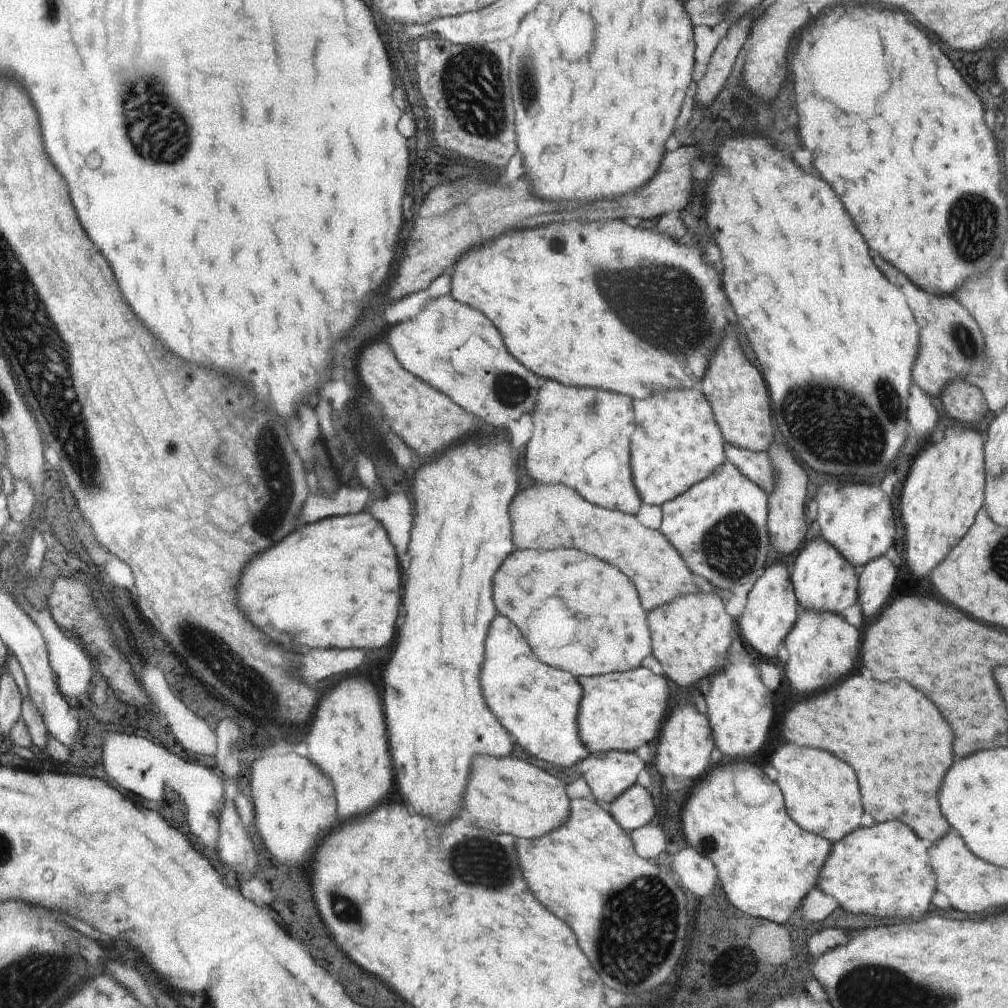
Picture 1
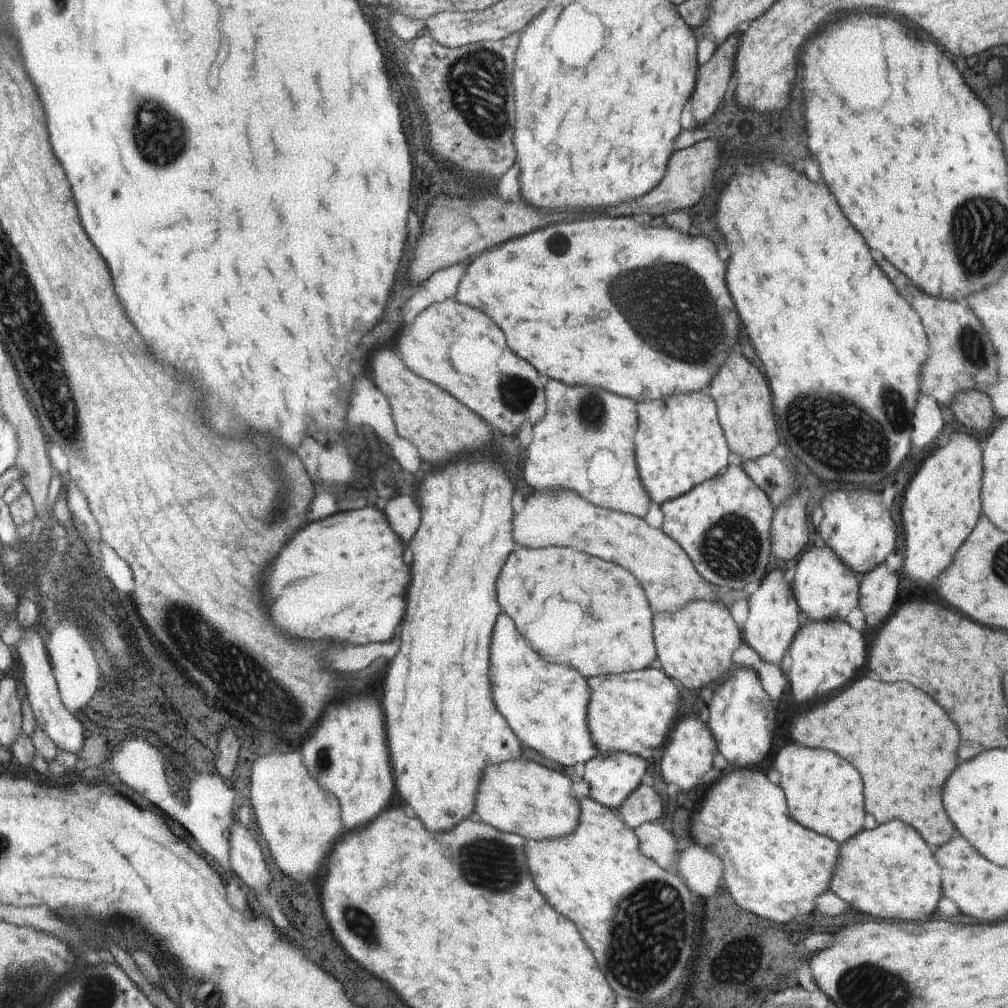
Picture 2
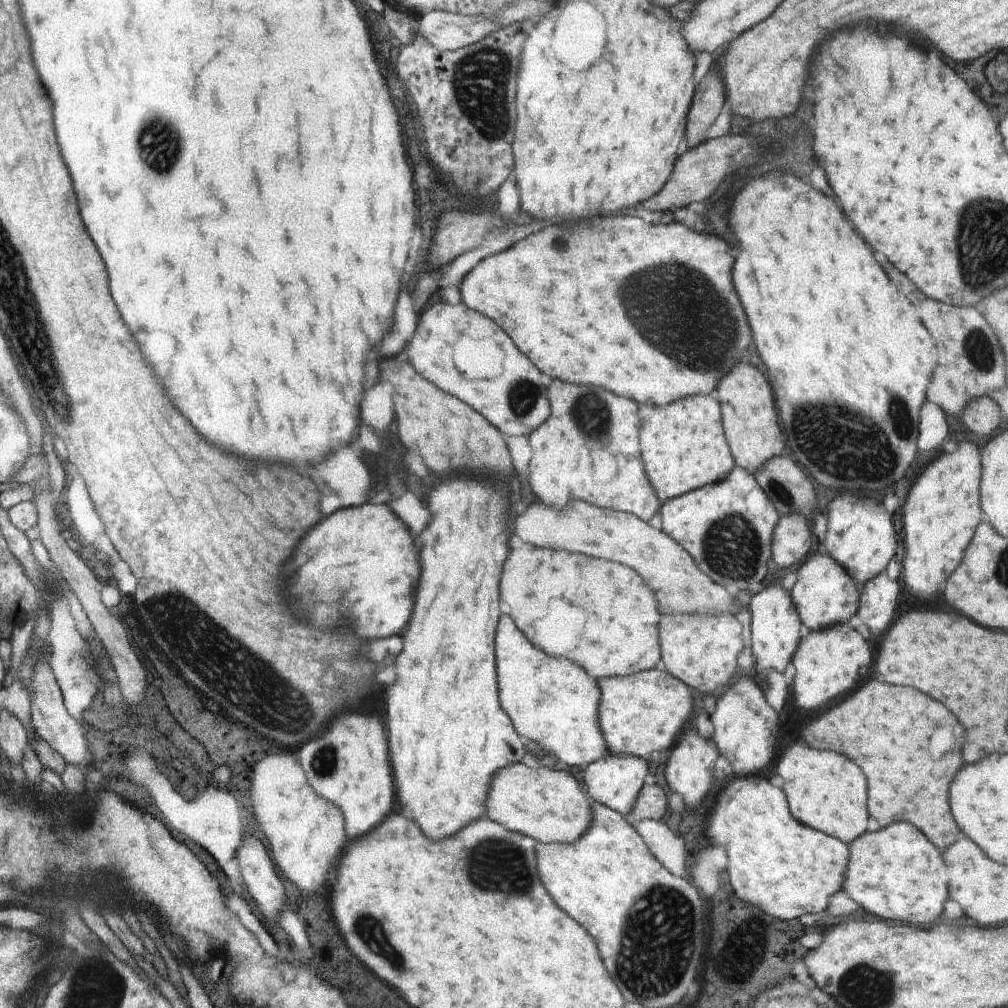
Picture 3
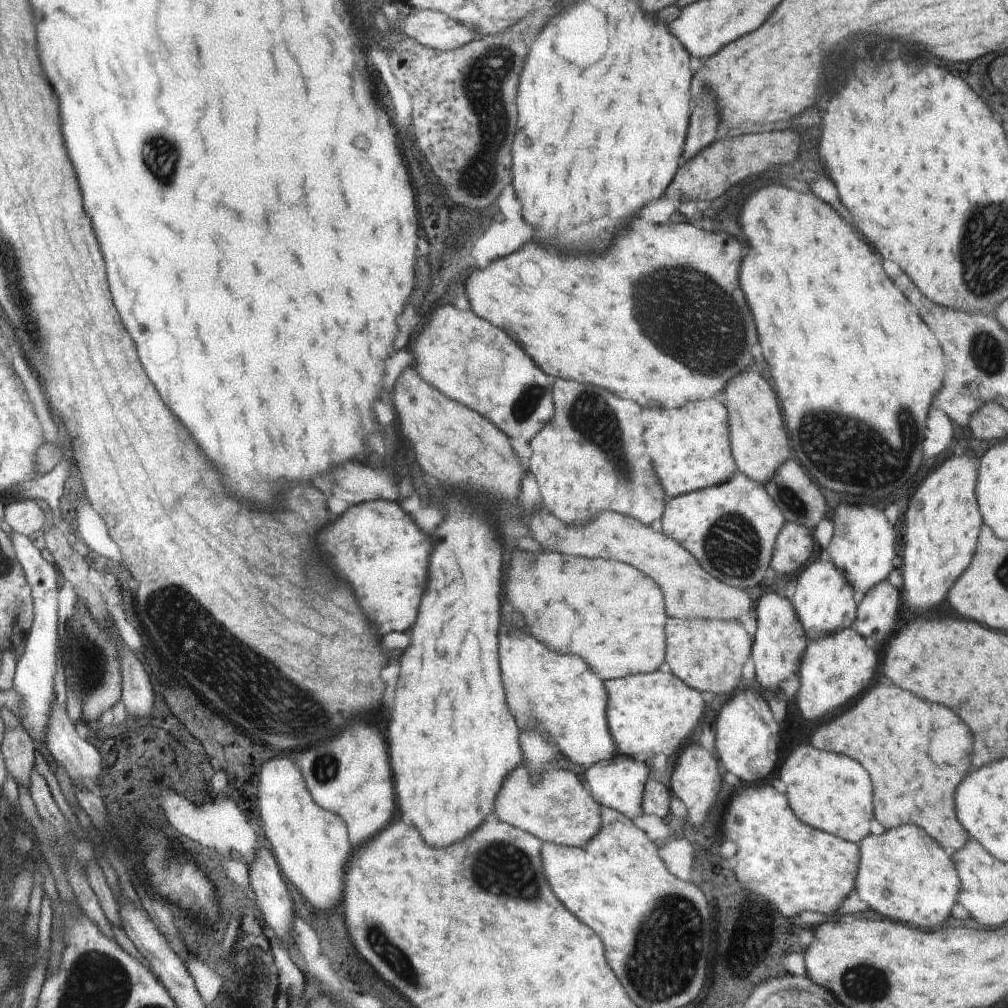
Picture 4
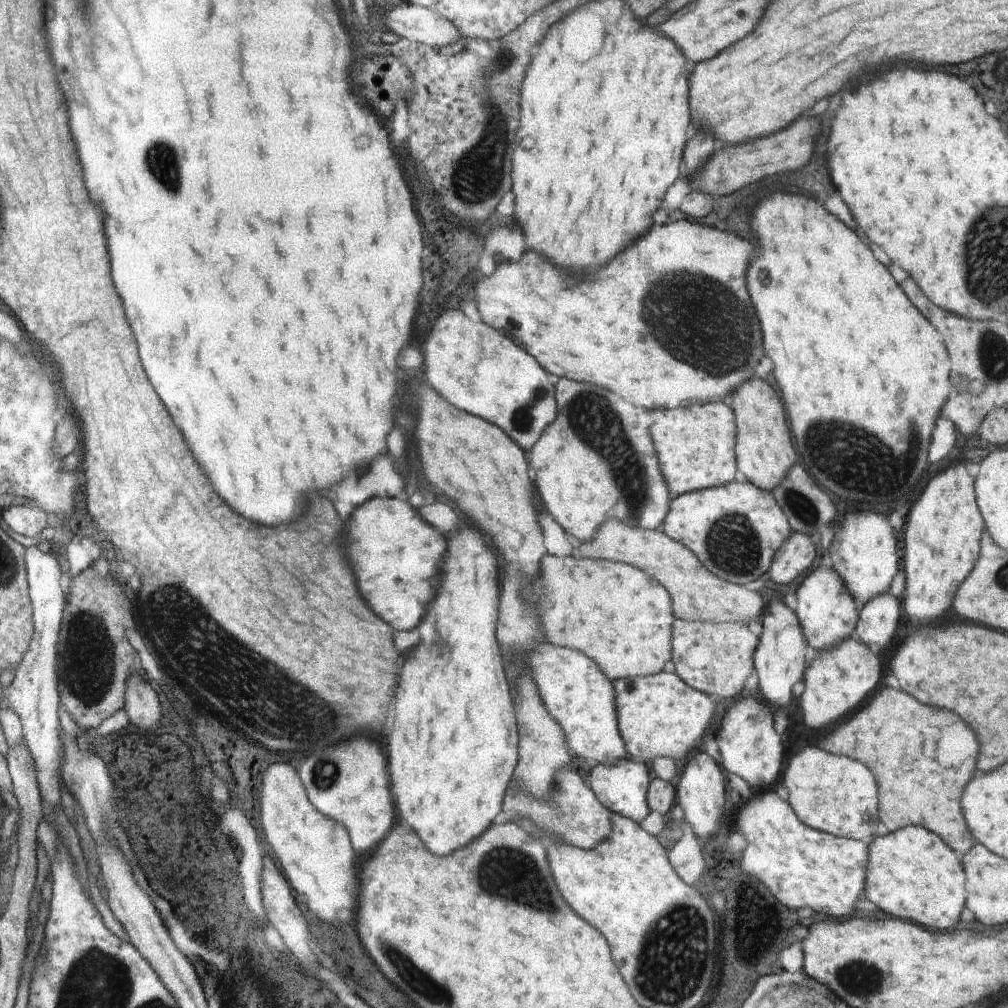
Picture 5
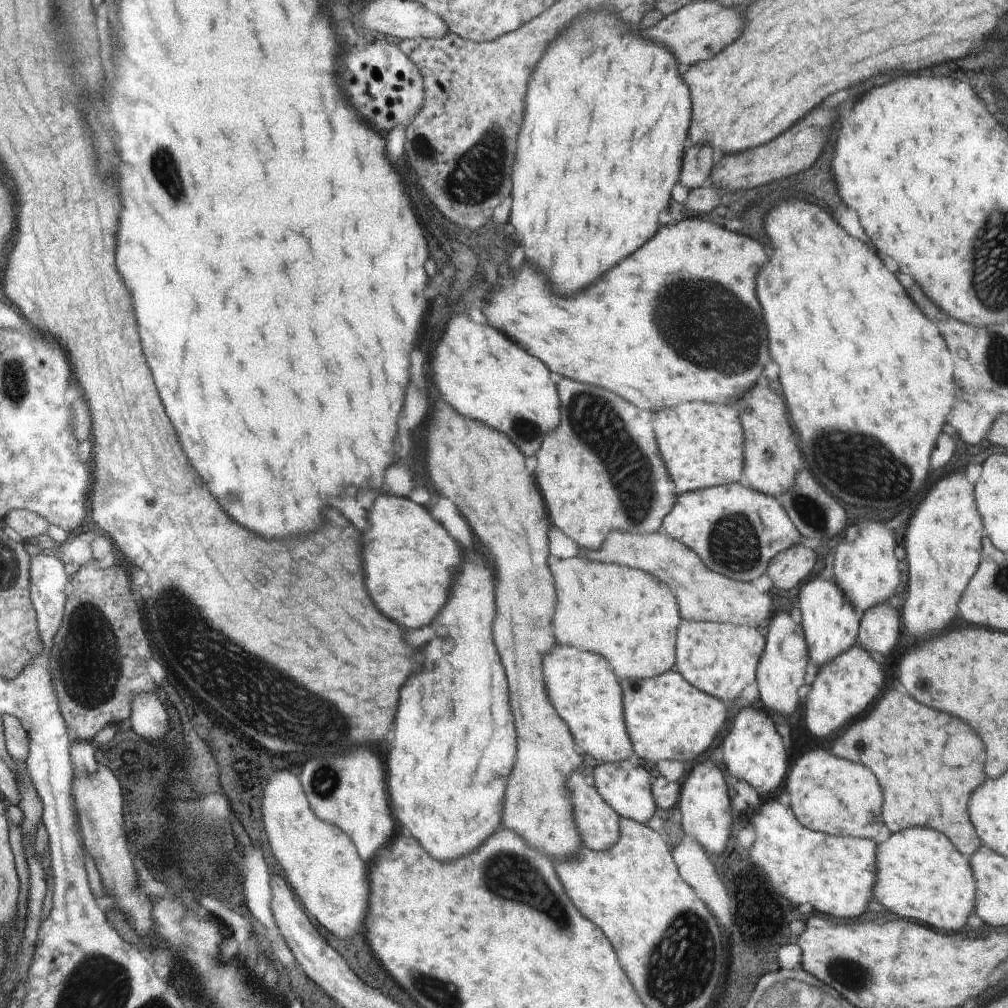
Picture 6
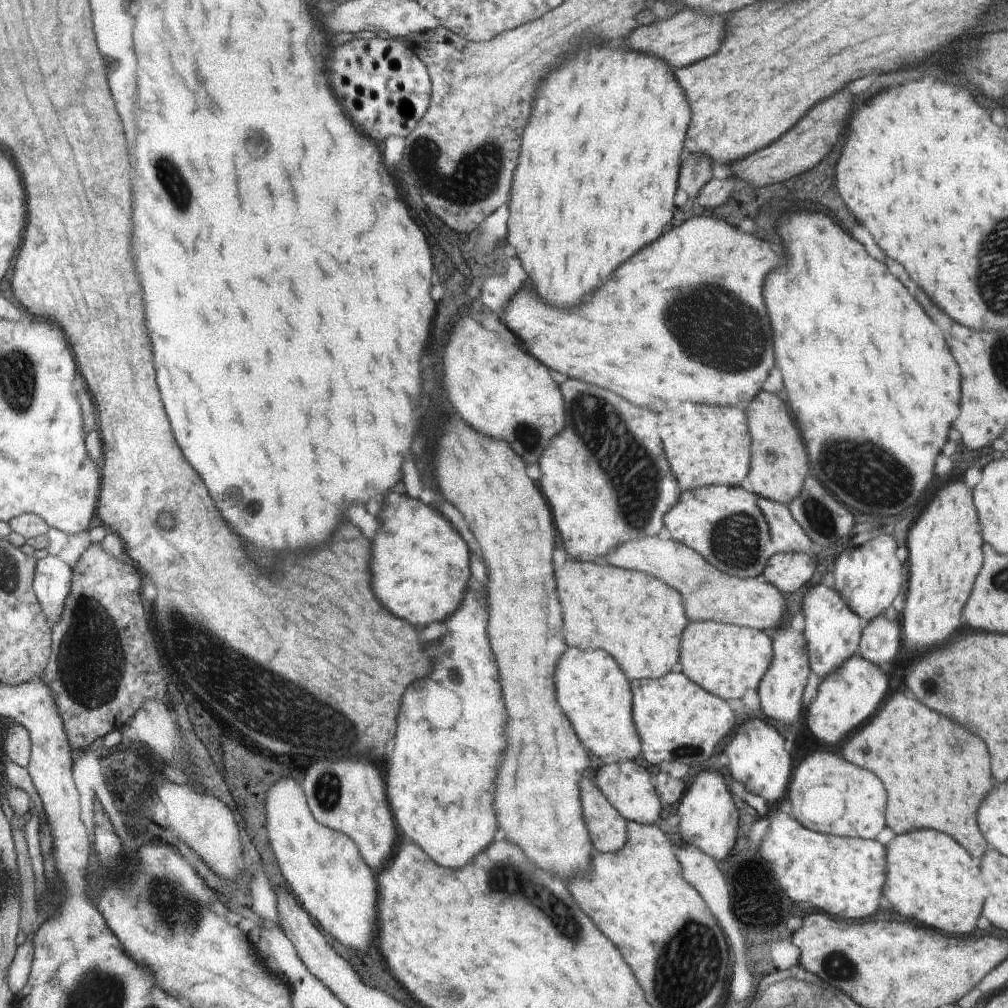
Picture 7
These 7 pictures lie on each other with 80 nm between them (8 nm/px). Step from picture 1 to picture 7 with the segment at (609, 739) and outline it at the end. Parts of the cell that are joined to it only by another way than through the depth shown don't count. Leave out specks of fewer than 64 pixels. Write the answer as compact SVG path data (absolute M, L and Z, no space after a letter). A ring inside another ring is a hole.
M670 672L664 677L632 681L632 714L636 714L636 730L644 742L642 756L650 764L704 762L716 742L728 734L734 724L734 712L728 702L710 694L683 672Z

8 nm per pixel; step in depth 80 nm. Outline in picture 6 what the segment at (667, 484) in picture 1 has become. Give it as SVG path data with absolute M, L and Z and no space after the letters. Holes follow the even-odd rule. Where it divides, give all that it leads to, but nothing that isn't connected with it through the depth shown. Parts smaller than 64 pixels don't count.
M688 402L676 410L660 410L652 414L654 428L660 430L656 442L658 452L664 450L668 472L675 482L677 494L740 482L744 473L745 434L736 404L716 406L709 402Z

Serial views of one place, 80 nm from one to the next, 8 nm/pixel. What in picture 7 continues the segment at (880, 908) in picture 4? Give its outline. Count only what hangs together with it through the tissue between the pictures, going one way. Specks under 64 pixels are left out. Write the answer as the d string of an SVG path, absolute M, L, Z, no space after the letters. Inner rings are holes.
M911 830L888 843L887 880L884 896L900 916L916 920L924 926L966 936L976 928L976 920L990 888L982 880L979 860L972 858L949 834L939 830Z

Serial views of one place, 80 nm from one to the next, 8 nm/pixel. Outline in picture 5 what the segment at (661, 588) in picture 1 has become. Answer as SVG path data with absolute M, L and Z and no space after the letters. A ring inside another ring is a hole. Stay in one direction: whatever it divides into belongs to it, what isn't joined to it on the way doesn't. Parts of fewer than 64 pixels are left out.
M609 518L599 526L596 538L592 538L590 542L580 542L570 534L566 534L566 538L572 544L574 558L618 560L648 570L648 574L668 586L672 602L676 602L676 606L672 606L672 610L676 610L676 618L713 623L749 622L756 620L756 616L764 608L764 602L756 591L738 584L730 584L708 572L692 554L693 551L683 543L673 540L663 530L644 529L627 525L617 518Z

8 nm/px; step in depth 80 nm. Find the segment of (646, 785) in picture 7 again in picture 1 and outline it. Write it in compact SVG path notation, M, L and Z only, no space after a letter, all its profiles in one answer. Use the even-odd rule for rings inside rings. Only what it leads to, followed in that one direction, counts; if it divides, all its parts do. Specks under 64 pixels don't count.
M600 751L590 753L580 768L593 800L607 806L631 788L644 768L644 762L634 751Z

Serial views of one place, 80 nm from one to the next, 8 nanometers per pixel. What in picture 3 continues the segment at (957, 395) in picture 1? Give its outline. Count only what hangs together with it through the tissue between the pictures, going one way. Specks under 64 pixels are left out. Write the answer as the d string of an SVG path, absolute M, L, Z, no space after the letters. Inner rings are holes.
M978 395L961 410L959 414L965 428L974 434L988 436L1004 420L1001 410L992 395Z

